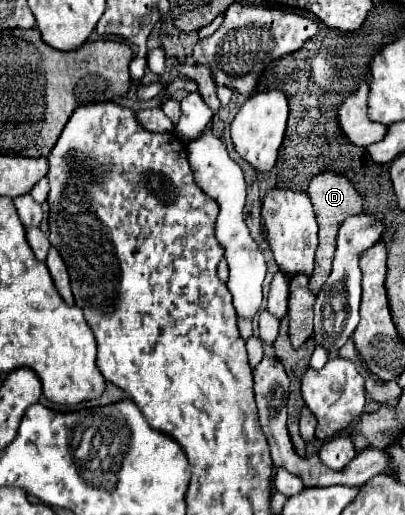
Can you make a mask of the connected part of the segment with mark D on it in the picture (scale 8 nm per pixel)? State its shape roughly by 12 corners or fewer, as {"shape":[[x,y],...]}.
{"shape":[[321,172],[307,194],[319,224],[309,290],[331,272],[337,230],[361,212],[361,194],[347,176]]}

